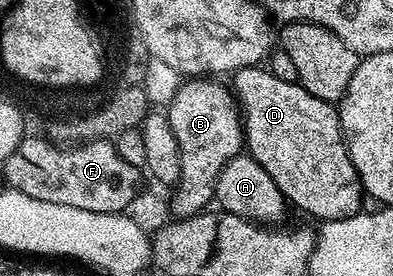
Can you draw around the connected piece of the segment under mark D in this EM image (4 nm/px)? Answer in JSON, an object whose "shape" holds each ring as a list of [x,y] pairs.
{"shape":[[[262,66],[242,68],[233,73],[232,80],[232,91],[244,117],[245,151],[256,162],[260,162],[264,170],[268,170],[272,182],[280,186],[287,201],[293,207],[295,204],[300,211],[315,216],[318,222],[346,219],[357,213],[363,207],[364,193],[356,166],[352,166],[352,158],[346,149],[346,138],[342,135],[337,107],[329,100],[308,94],[308,90],[304,90],[299,83],[280,82],[280,78],[276,78]]]}

